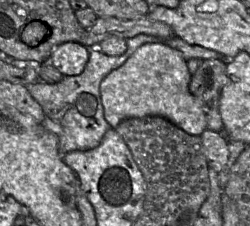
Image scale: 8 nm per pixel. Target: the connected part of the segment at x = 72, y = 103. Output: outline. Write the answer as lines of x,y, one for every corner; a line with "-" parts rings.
139,34
128,38
126,39
127,50
120,56
108,56
98,48
90,48
89,60
80,75
64,76
60,82
55,84
48,84
39,80
26,86
31,96
43,109
44,120
42,125
58,137
61,154
71,151
88,151
100,145
105,133
111,128
111,125
104,117
104,108
100,97
100,84
111,71
119,68
141,45
147,43
168,45
180,51
186,61
192,58
200,60
219,59
223,60
227,66
232,60
216,51
198,45
191,45
176,35
170,38
161,38

